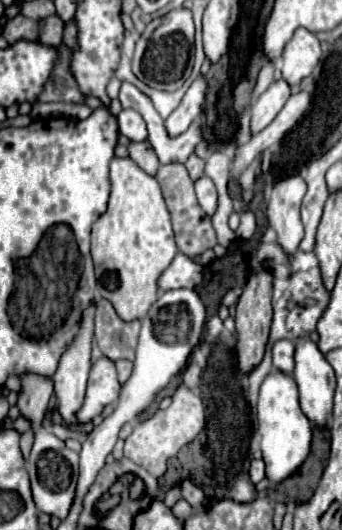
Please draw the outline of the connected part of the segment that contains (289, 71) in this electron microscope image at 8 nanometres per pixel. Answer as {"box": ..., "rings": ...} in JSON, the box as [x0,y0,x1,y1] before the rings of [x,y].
{"box":[280,29,322,87],"rings":[[[298,29],[282,51],[282,57],[280,57],[282,77],[292,87],[298,85],[300,79],[312,73],[312,69],[320,59],[320,53],[322,51],[320,51],[318,37],[308,29]]]}

